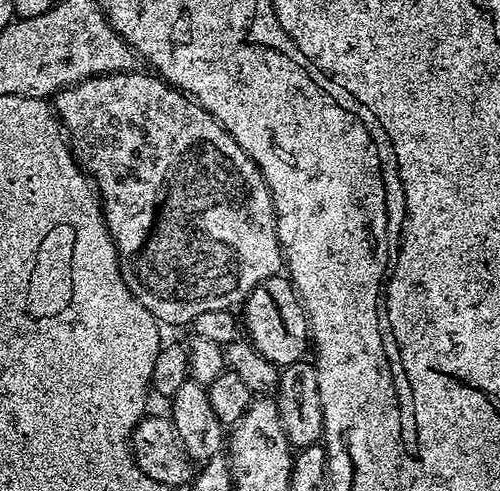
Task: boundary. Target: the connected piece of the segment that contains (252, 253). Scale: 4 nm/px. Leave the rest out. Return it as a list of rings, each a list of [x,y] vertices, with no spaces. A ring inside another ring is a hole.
[[[139,72],[106,73],[100,77],[79,81],[76,85],[68,85],[55,94],[53,108],[60,126],[65,130],[76,165],[90,177],[91,184],[97,190],[103,219],[107,223],[107,234],[115,244],[115,255],[119,259],[119,270],[125,287],[135,296],[137,303],[141,303],[141,307],[145,307],[155,316],[156,321],[164,326],[187,327],[193,319],[197,319],[197,315],[201,315],[201,311],[234,310],[236,306],[246,301],[253,287],[257,287],[265,279],[276,276],[284,268],[283,250],[279,248],[279,232],[275,230],[275,208],[271,203],[271,192],[259,169],[249,159],[249,155],[245,155],[245,151],[237,147],[233,135],[229,135],[229,131],[221,127],[218,119],[209,115],[209,111],[205,111],[205,107],[198,105],[190,95],[168,85],[158,75]]]

